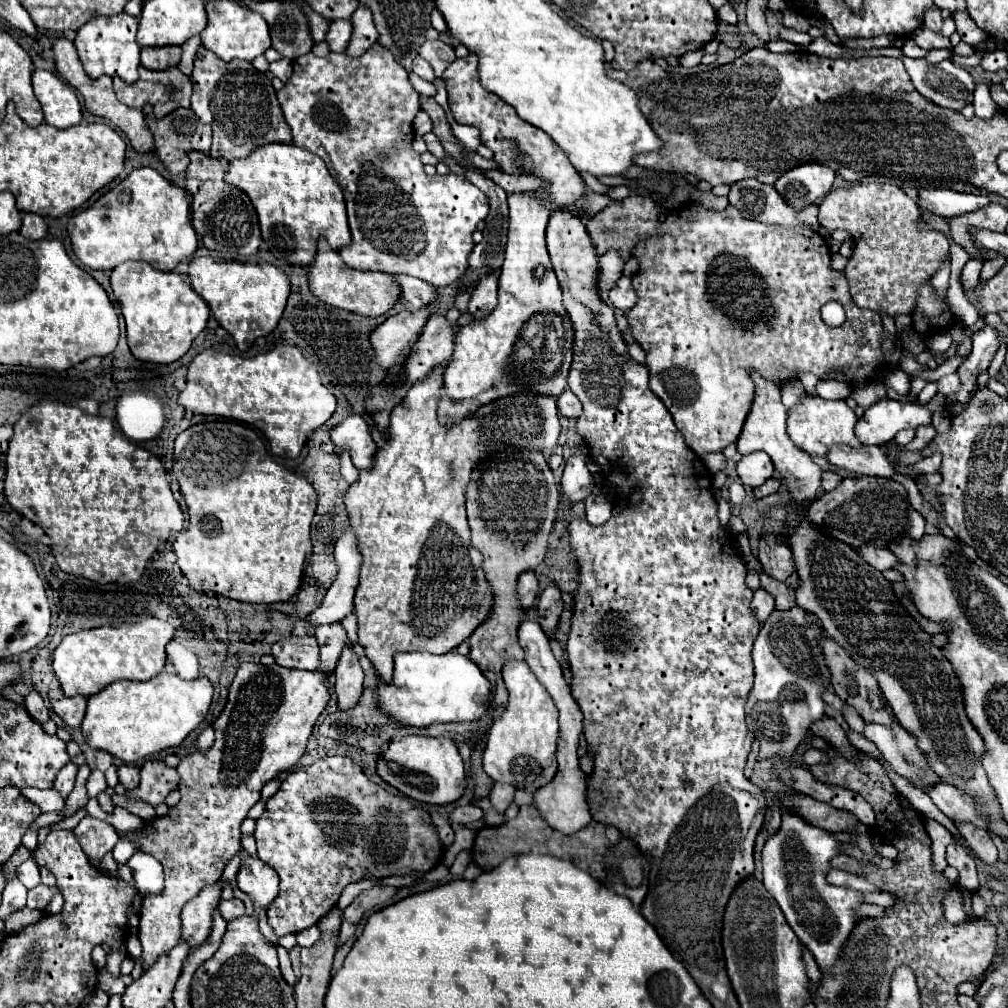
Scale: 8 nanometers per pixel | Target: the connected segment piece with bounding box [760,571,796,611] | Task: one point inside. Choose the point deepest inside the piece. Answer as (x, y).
(784, 596)

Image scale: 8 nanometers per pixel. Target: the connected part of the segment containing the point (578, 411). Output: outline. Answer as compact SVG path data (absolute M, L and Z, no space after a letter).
M566 389L562 395L558 395L556 407L558 407L560 415L564 415L564 417L578 419L582 415L582 403L580 403L580 399L570 389Z

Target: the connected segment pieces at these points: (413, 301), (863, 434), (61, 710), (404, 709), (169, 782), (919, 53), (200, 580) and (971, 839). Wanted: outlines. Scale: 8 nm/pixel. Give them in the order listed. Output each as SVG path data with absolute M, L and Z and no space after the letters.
M396 275L396 281L402 285L402 299L412 309L422 309L440 299L438 291L432 285L428 285L426 281L420 281L408 275Z
M878 399L858 419L854 433L864 445L884 445L902 429L918 429L932 421L932 413L912 401Z
M50 689L48 691L48 699L52 703L54 713L70 727L80 727L84 713L86 713L86 697L82 695L74 695L74 697L66 697L60 689Z
M456 651L444 655L398 653L394 657L394 685L378 681L376 697L380 711L410 727L428 727L432 723L478 721L492 701L492 685L484 671Z
M148 759L140 771L140 785L134 791L126 791L126 795L156 807L172 789L178 787L178 783L178 771L174 767L168 767L164 761Z
M908 39L902 47L902 52L905 56L911 58L923 58L926 55L926 50L918 47L912 39Z
M208 421L176 437L174 467L188 505L188 529L174 541L178 565L190 587L246 603L290 601L300 589L304 565L312 555L310 523L316 513L316 491L304 477L274 463L260 435L234 421Z
M956 823L956 827L960 829L960 833L968 841L968 845L974 849L976 857L980 857L988 865L994 865L998 861L996 845L992 843L988 831L982 831L982 829L978 829L978 827L970 825L970 823Z

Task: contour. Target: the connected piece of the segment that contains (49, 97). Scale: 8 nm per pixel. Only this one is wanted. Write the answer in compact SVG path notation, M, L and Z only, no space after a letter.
M36 69L32 73L32 87L36 99L42 105L46 123L58 129L68 129L82 121L82 107L74 89L58 75Z

